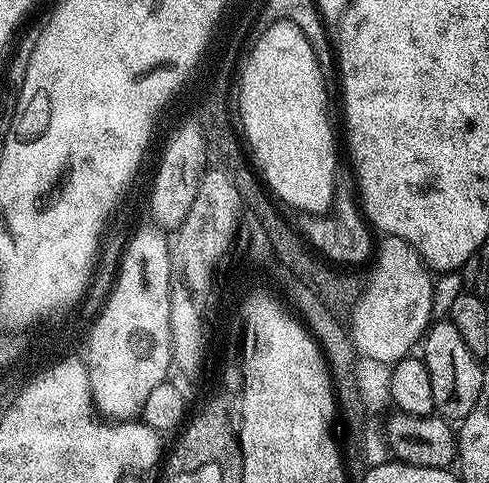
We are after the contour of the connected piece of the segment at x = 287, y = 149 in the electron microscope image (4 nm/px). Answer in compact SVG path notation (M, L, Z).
M279 19L270 22L268 26L254 41L249 56L244 56L243 66L239 71L241 85L238 90L237 111L241 115L240 130L264 186L287 206L321 215L334 204L335 186L339 181L337 147L333 144L333 127L329 124L329 95L325 92L327 77L319 69L319 61L307 37L303 37L303 29L299 29L299 25Z

